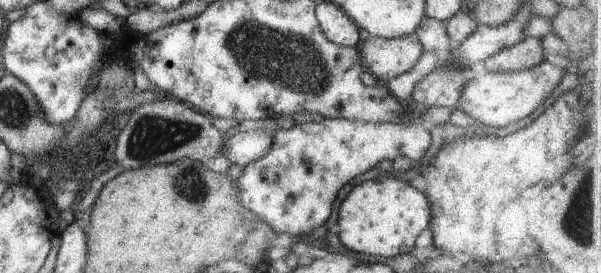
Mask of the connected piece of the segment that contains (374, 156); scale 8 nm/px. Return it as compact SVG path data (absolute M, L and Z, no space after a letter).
M324 118L320 122L296 123L290 129L280 129L273 133L273 145L269 152L258 161L245 165L236 180L241 204L258 214L278 234L297 234L303 238L313 229L321 226L332 213L332 203L342 187L355 177L369 171L384 160L395 161L400 155L411 161L420 161L432 145L432 137L420 123L368 123L346 118Z

